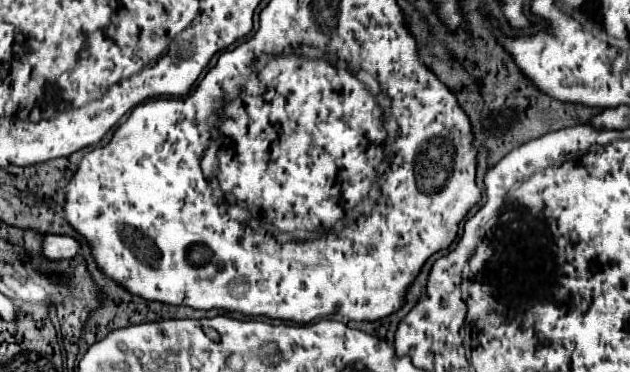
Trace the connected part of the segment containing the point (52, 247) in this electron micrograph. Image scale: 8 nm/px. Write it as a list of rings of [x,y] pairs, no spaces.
[[[46,235],[44,237],[44,255],[52,261],[72,259],[80,251],[80,243],[68,235]]]

